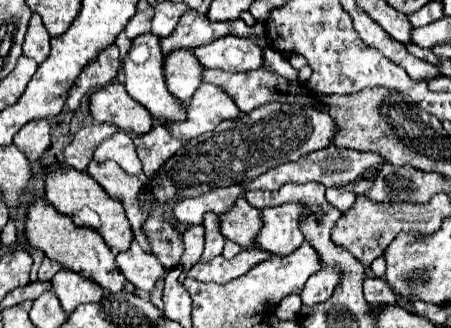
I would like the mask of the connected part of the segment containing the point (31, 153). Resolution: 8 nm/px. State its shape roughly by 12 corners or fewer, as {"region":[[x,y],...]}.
{"region":[[32,120],[18,132],[30,162],[50,144],[50,120]]}

